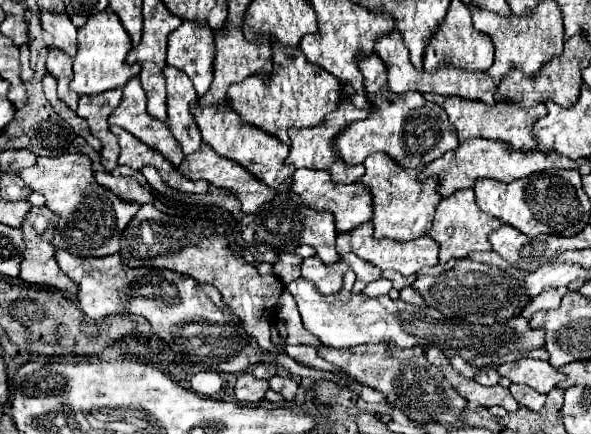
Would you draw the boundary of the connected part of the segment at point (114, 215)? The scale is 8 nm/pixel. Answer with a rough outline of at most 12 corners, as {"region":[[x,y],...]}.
{"region":[[85,154],[37,158],[19,176],[61,216],[53,244],[119,252],[141,204],[97,184]]}

